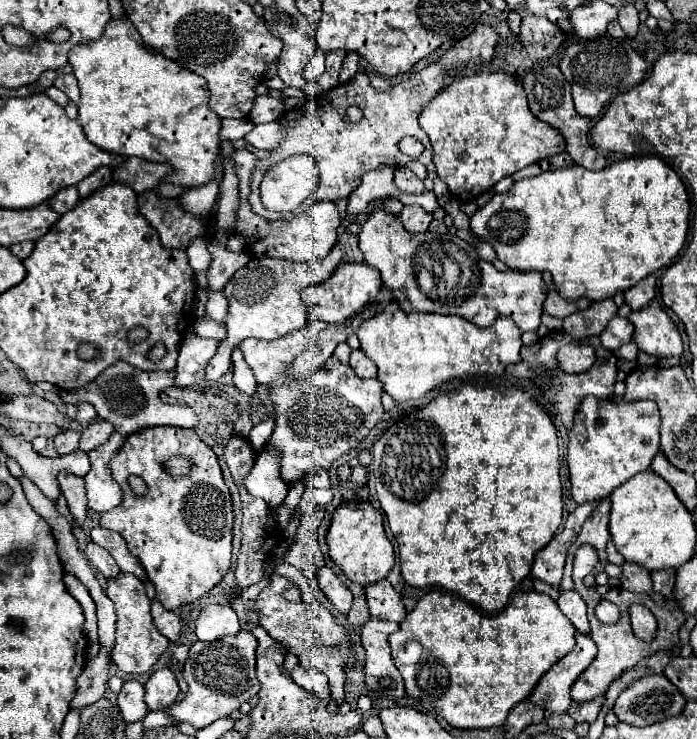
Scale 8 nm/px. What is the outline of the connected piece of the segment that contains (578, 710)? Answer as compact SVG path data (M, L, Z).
M590 700L590 702L572 702L570 708L568 708L568 714L576 720L576 722L594 722L598 712L600 712L600 700Z

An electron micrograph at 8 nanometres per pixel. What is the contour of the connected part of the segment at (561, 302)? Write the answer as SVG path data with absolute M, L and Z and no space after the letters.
M544 274L544 280L548 284L548 296L546 296L546 302L544 302L544 312L548 312L550 316L556 316L556 318L566 318L566 316L580 310L578 302L568 302L568 300L560 298L560 294L554 290L550 274Z

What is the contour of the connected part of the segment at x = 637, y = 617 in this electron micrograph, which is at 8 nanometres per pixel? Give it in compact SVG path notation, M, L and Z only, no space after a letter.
M630 606L630 620L634 626L634 632L642 640L652 640L656 632L656 618L646 606Z

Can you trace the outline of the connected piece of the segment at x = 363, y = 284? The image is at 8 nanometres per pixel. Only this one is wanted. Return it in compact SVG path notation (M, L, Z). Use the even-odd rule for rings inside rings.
M340 264L332 278L328 278L326 282L306 288L302 292L304 304L310 310L312 316L316 316L318 320L326 322L326 324L342 324L344 320L348 320L350 316L354 316L356 312L360 312L380 290L382 280L378 270L366 266L366 264Z

